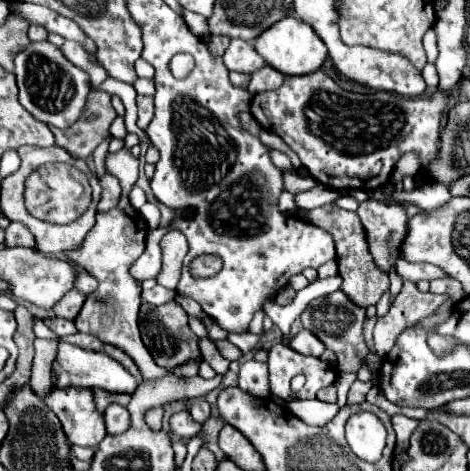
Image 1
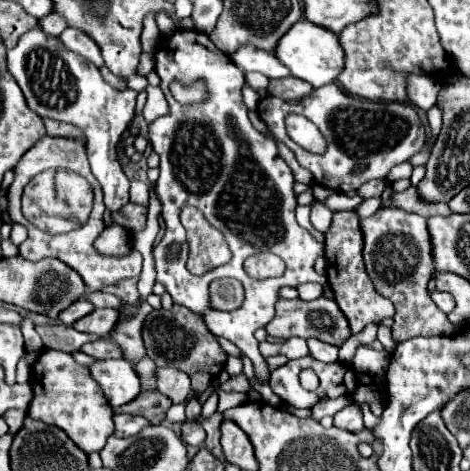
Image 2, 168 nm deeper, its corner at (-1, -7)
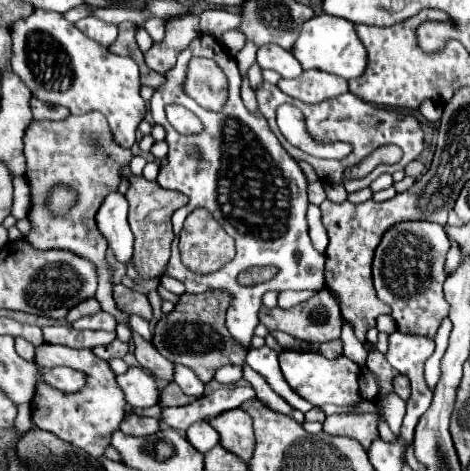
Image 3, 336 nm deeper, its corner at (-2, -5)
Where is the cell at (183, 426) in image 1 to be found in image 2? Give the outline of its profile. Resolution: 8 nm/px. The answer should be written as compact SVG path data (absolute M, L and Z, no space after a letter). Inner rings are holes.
M186 421L186 423L182 425L182 439L184 439L186 445L202 447L202 445L204 445L204 439L206 439L206 431L202 429L200 423Z

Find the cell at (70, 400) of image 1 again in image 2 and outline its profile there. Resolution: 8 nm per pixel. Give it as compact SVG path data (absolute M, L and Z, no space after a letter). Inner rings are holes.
M42 349L38 359L32 363L30 385L34 397L30 401L28 415L32 419L60 427L86 453L100 451L106 445L106 439L114 433L114 411L98 381L92 379L88 367L78 365L70 353Z

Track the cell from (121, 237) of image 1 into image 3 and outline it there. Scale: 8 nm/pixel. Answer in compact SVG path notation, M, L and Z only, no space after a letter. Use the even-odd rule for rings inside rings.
M99 311L95 315L83 317L83 319L73 323L75 329L105 329L105 331L113 331L115 325L117 325L115 319L109 313L105 313L105 311Z

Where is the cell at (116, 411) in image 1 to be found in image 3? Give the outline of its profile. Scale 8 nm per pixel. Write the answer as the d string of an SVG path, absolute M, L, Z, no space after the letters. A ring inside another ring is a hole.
M129 411L125 421L121 423L121 431L125 435L135 435L135 437L153 435L153 433L159 431L159 421L153 419L153 417L141 417L141 415Z

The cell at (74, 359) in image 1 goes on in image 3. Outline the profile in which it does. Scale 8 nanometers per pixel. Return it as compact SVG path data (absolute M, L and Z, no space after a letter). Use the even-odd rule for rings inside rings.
M129 367L123 375L115 377L129 407L153 407L159 403L159 389L155 377L141 367Z

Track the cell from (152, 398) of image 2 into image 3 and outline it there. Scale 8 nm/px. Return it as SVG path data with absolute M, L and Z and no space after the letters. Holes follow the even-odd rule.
M169 383L163 391L161 391L161 399L159 399L159 405L161 407L169 407L169 405L187 405L191 403L193 399L187 397L185 393L181 393L181 389L175 385L175 383Z

